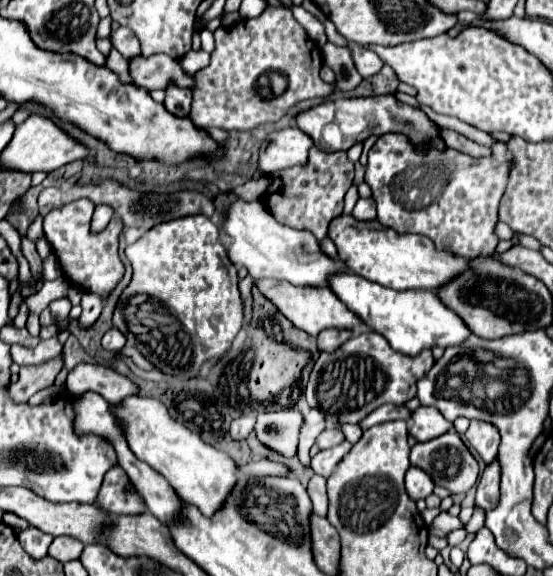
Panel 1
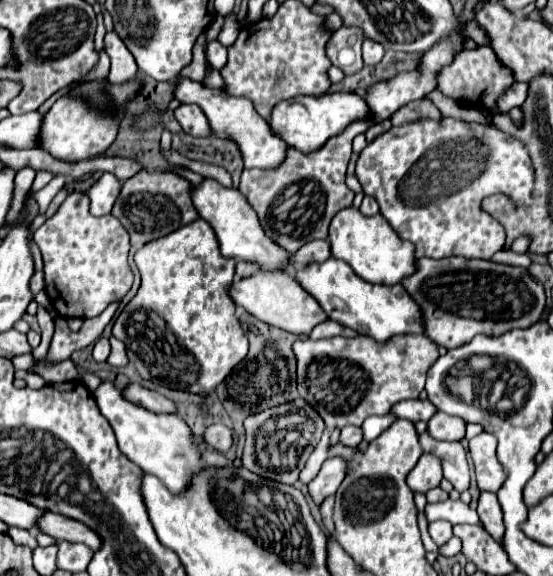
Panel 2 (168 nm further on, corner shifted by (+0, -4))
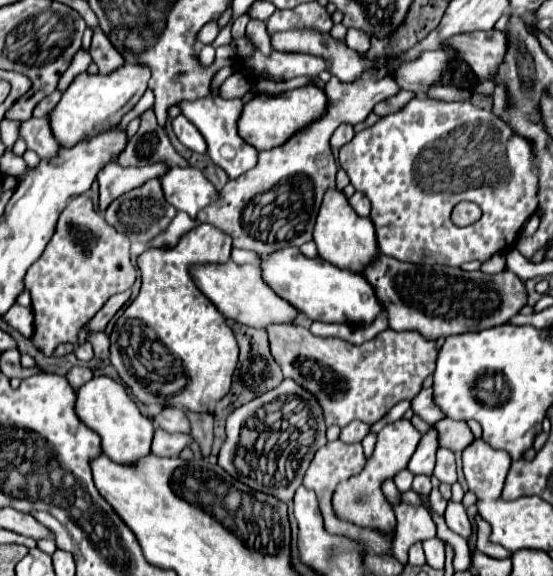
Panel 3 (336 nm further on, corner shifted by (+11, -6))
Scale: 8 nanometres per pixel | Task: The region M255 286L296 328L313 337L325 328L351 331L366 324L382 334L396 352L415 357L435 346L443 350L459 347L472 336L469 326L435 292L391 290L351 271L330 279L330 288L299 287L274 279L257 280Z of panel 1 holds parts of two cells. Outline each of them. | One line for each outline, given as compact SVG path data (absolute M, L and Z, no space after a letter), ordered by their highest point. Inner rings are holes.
M351 271L330 279L330 290L342 299L346 308L359 315L368 329L382 334L391 348L406 356L420 356L435 346L443 350L459 347L472 336L469 326L435 292L391 290Z
M262 279L255 282L261 293L274 302L277 309L284 314L292 324L305 333L317 337L322 330L353 330L356 326L364 324L359 315L346 308L342 299L330 288L299 287L282 280Z

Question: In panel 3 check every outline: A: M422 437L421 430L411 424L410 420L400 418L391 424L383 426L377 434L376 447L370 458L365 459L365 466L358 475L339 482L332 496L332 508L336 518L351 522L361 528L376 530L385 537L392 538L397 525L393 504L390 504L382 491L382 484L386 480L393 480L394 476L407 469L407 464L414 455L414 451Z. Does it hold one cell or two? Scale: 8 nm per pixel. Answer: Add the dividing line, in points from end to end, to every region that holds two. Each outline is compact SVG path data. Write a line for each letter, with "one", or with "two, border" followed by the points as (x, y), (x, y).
A: one

